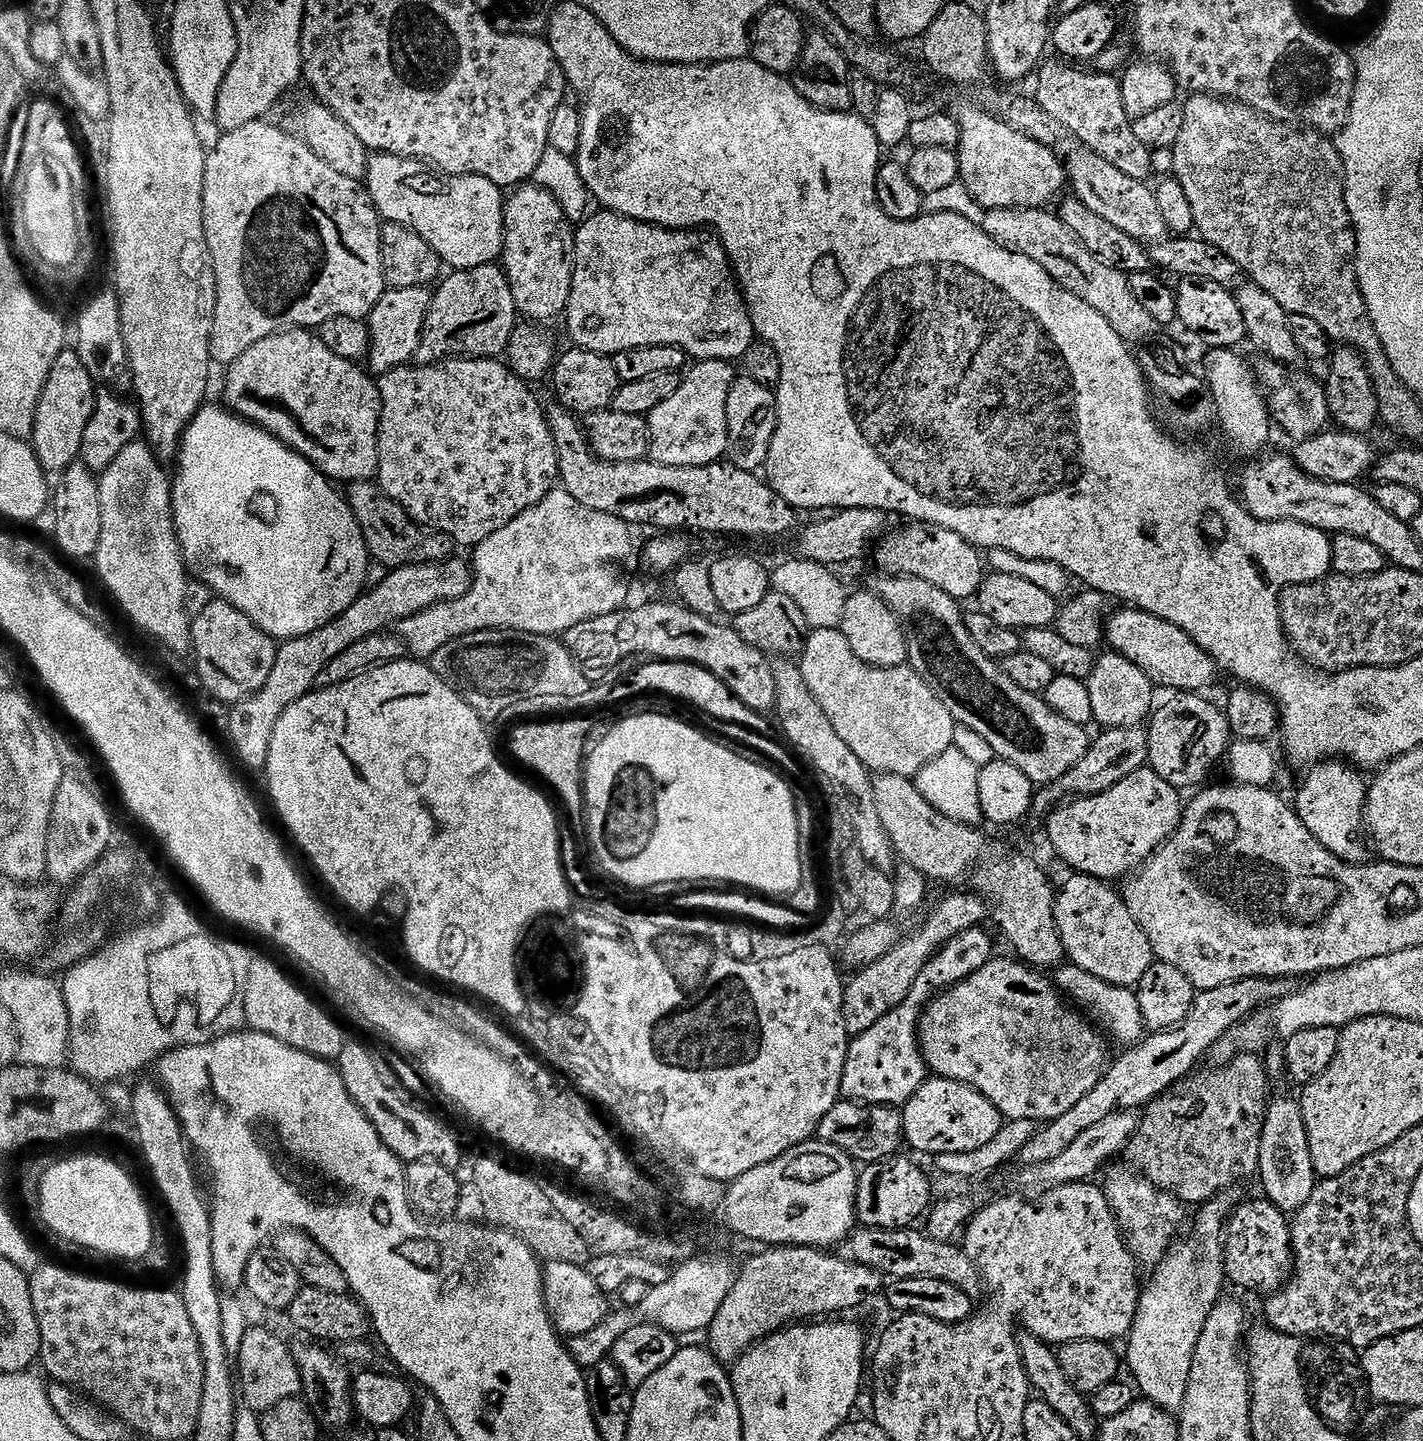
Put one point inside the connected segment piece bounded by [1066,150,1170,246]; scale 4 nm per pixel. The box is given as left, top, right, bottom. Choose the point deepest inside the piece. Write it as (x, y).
(1135, 211)

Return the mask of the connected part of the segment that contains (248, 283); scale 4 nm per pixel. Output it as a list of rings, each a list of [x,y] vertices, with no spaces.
[[[267,119],[250,122],[250,126],[238,126],[238,130],[223,133],[216,144],[216,149],[209,151],[204,157],[204,240],[208,243],[208,257],[212,259],[212,269],[216,275],[216,309],[214,310],[214,326],[210,354],[217,365],[231,366],[254,342],[262,342],[262,338],[270,338],[279,332],[293,330],[316,330],[322,322],[339,316],[349,316],[364,320],[374,310],[374,306],[382,298],[386,290],[384,267],[382,266],[382,250],[380,249],[380,230],[382,217],[372,205],[367,187],[359,180],[342,178],[332,167],[326,166],[310,146],[306,146],[299,135],[283,132],[276,124],[268,124]]]

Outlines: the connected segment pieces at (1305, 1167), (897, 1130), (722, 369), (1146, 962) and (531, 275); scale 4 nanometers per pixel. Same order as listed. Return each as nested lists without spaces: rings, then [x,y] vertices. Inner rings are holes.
[[[1280,1096],[1268,1105],[1264,1129],[1260,1139],[1260,1170],[1258,1181],[1264,1187],[1263,1195],[1285,1214],[1295,1214],[1314,1194],[1318,1177],[1310,1158],[1310,1142],[1299,1099]]]
[[[841,1099],[822,1118],[818,1138],[830,1146],[838,1146],[847,1156],[861,1165],[878,1164],[893,1159],[905,1143],[904,1118],[895,1108],[883,1108],[877,1104],[858,1104],[854,1100]]]
[[[701,360],[693,363],[681,379],[678,391],[662,406],[648,413],[650,456],[662,466],[706,466],[725,459],[728,451],[726,402],[730,398],[736,372],[726,360]]]
[[[1072,874],[1064,885],[1059,885],[1056,893],[1056,925],[1067,959],[1075,967],[1086,970],[1114,986],[1132,988],[1139,985],[1142,974],[1146,974],[1146,970],[1150,970],[1154,962],[1150,942],[1142,926],[1134,922],[1130,910],[1124,904],[1123,895],[1117,889],[1115,892],[1112,886],[1098,879],[1097,876]]]
[[[532,182],[517,187],[507,197],[504,206],[504,250],[502,253],[502,267],[504,273],[508,275],[517,313],[528,322],[544,322],[540,320],[552,320],[555,316],[563,317],[568,311],[575,265],[574,224],[563,213],[562,206],[547,190],[536,187]]]

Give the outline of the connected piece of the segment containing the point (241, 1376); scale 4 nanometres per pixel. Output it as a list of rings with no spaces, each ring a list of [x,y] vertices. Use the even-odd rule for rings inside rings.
[[[249,1326],[242,1338],[238,1359],[238,1392],[251,1412],[262,1414],[278,1406],[278,1402],[295,1400],[301,1395],[304,1379],[300,1376],[293,1349],[288,1349],[270,1329]]]

